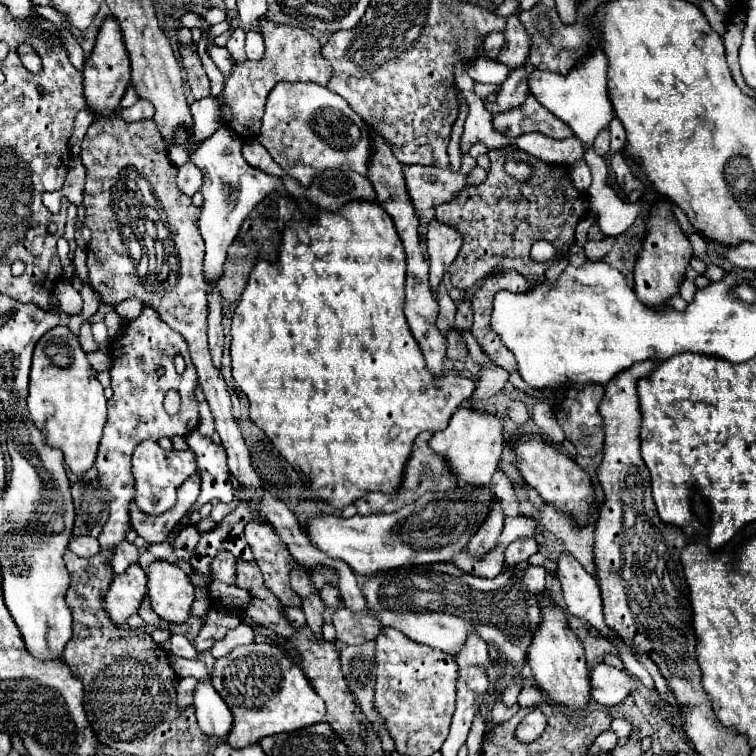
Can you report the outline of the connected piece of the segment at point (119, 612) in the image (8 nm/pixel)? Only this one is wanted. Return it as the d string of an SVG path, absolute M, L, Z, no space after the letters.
M138 563L130 565L126 573L112 579L110 589L102 599L102 605L114 625L122 625L130 615L138 613L140 603L146 595L146 581L146 573Z

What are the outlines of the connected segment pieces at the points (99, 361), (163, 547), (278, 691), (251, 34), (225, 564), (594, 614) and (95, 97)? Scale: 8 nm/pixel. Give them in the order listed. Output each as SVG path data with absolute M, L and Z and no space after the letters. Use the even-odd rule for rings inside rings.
M88 353L88 359L96 371L110 371L110 357L104 353Z
M168 541L151 545L147 550L152 553L157 559L166 560L173 553L173 544Z
M242 645L226 657L216 659L210 677L214 689L232 711L232 733L226 737L226 743L234 749L254 745L268 735L288 733L326 719L326 705L314 691L302 667L288 659L276 645Z
M248 31L246 33L246 57L248 59L262 59L262 53L264 53L264 41L262 41L262 35L258 31Z
M220 551L214 557L212 565L210 565L212 577L218 579L218 581L222 581L222 583L226 583L226 585L234 585L234 581L236 581L236 577L234 577L234 563L236 563L236 559L234 559L232 553Z
M568 553L560 555L558 559L558 579L562 583L562 593L568 611L574 617L584 619L590 627L598 629L598 633L602 633L604 637L614 637L614 633L604 623L602 599L596 579L588 575L584 567Z
M106 17L98 31L96 45L84 65L86 103L96 115L110 115L118 107L128 85L130 85L130 61L128 61L128 51L124 47L122 31L120 31L118 21L114 21L114 17Z

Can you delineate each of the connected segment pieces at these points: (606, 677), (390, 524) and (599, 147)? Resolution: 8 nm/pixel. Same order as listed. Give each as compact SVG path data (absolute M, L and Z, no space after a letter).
M596 663L590 669L590 697L600 705L620 705L632 689L634 681L626 671L618 671L606 663Z
M460 485L444 493L424 493L416 503L406 505L390 515L354 515L350 519L334 515L316 515L308 521L306 533L314 547L346 561L360 575L376 575L380 571L452 561L458 549L464 549L478 525L488 517L490 503L496 495L490 487Z
M606 127L606 129L602 129L602 133L596 137L596 141L594 141L594 151L604 157L604 155L608 153L608 147L610 147L610 131L608 131L608 127Z

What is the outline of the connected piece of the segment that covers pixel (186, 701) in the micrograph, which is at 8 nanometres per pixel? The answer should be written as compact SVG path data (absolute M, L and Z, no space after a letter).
M184 677L184 679L180 679L178 681L178 689L176 689L176 693L178 693L178 707L180 709L186 709L186 707L190 707L192 705L192 693L194 693L194 687L196 687L196 679L194 677Z

